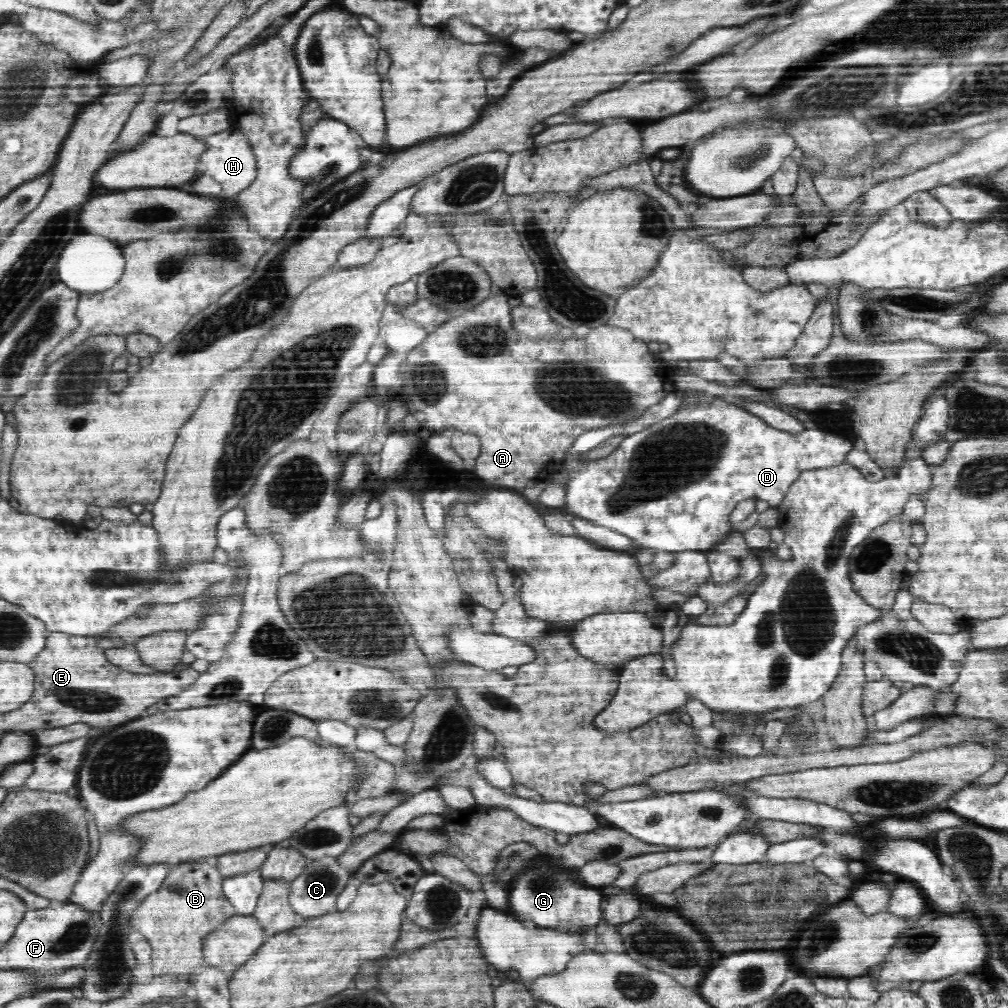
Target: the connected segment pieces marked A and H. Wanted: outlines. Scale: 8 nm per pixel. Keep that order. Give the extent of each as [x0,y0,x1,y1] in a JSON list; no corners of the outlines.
[[390,294,676,492],[202,131,258,198]]

